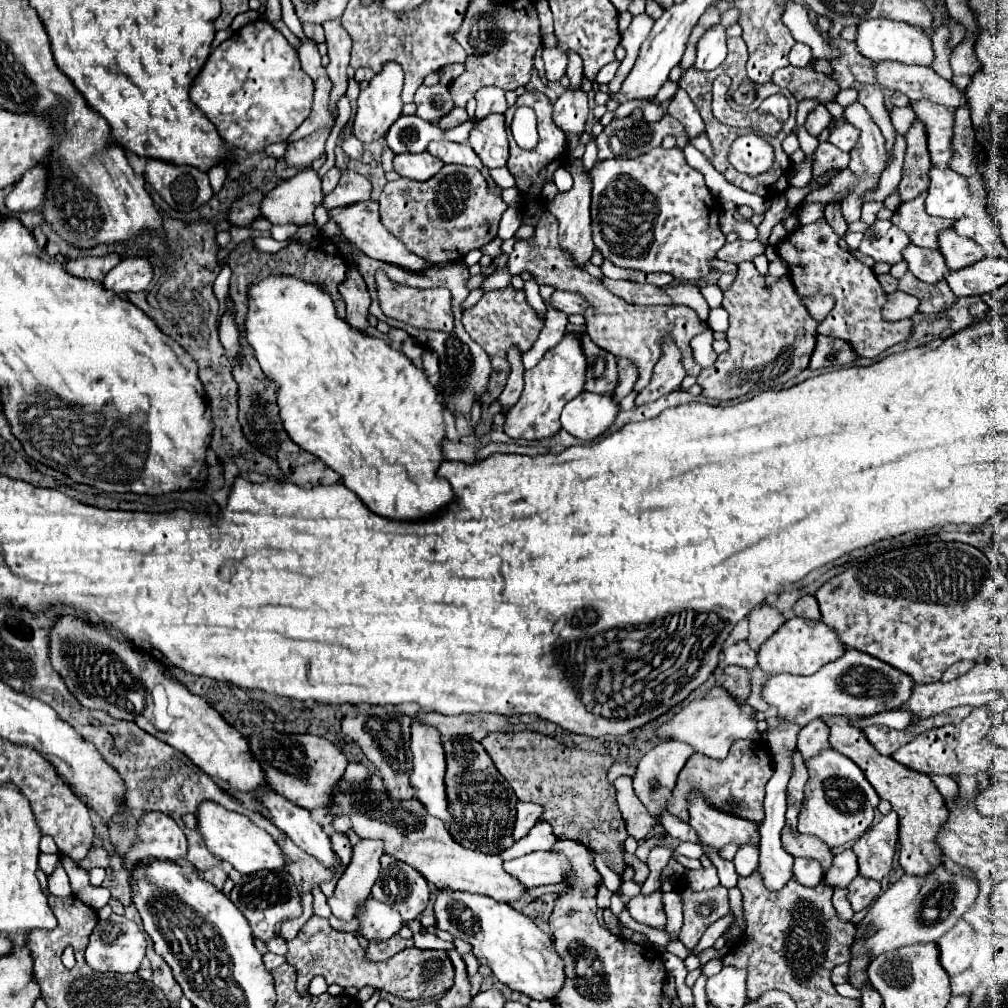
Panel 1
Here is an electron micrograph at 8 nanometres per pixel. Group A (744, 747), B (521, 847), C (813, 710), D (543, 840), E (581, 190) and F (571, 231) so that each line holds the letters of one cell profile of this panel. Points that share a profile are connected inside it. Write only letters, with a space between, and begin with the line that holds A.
A
B D
C
E F

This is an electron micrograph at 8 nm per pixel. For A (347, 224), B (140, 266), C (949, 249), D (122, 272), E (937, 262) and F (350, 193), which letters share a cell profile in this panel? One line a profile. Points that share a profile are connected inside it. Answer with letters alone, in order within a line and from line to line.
A
B D
C
E
F

